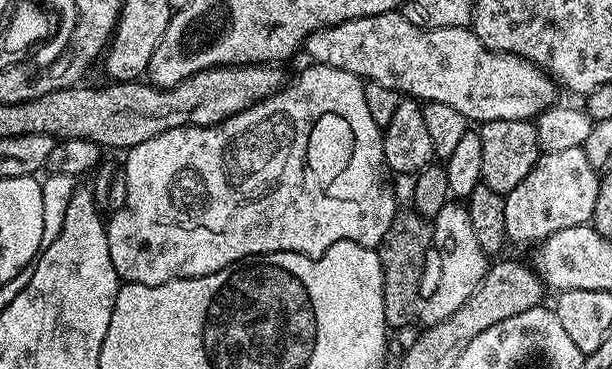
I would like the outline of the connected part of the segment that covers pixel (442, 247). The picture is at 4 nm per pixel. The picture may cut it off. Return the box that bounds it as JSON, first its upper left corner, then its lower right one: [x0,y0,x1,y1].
[423,202,491,324]

